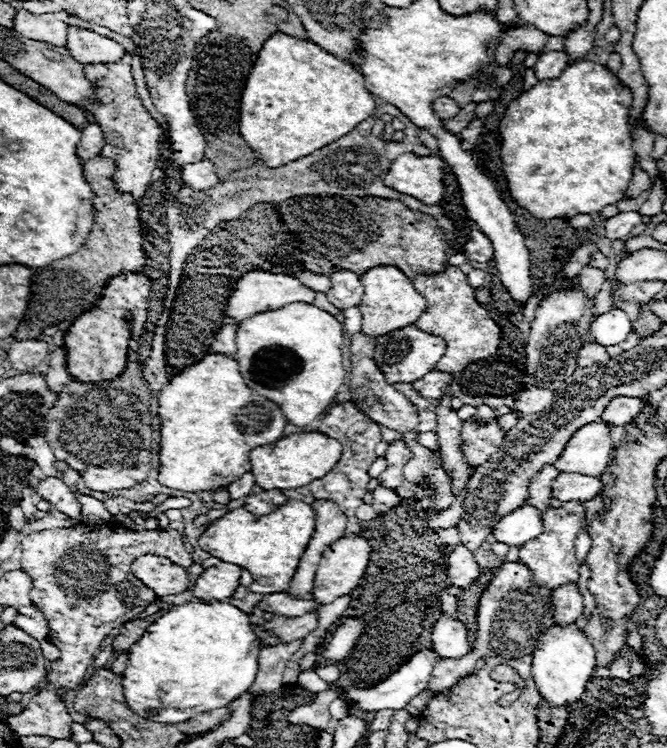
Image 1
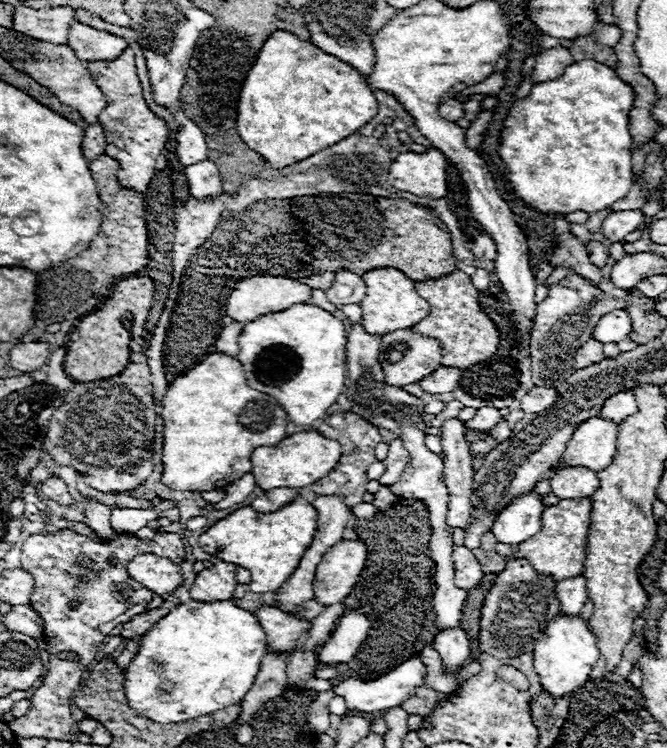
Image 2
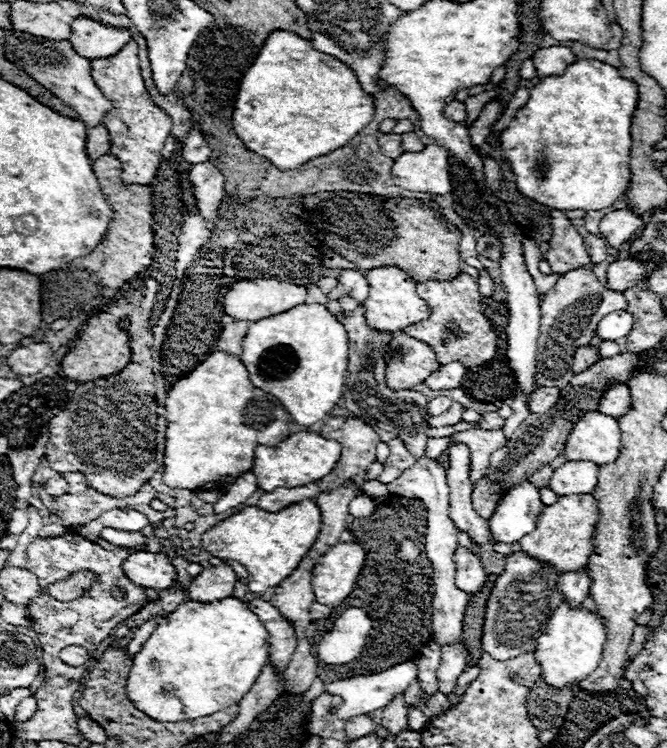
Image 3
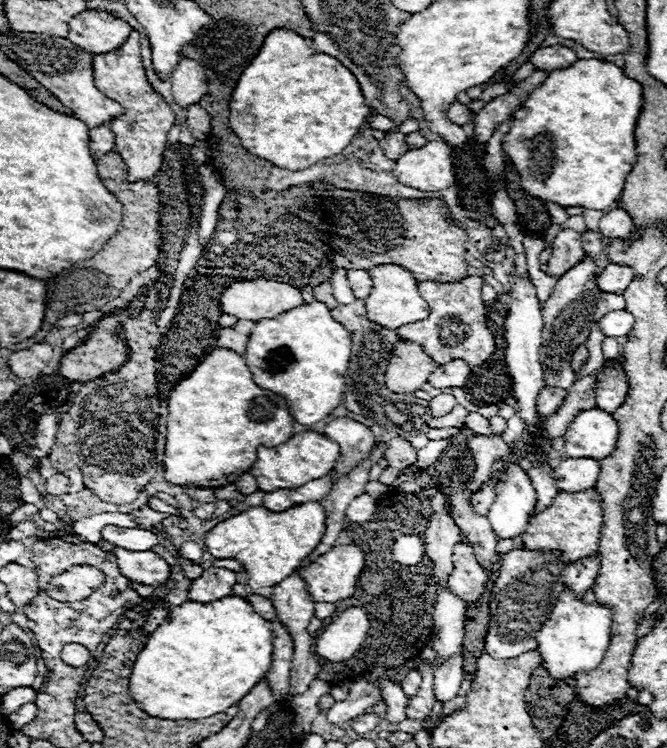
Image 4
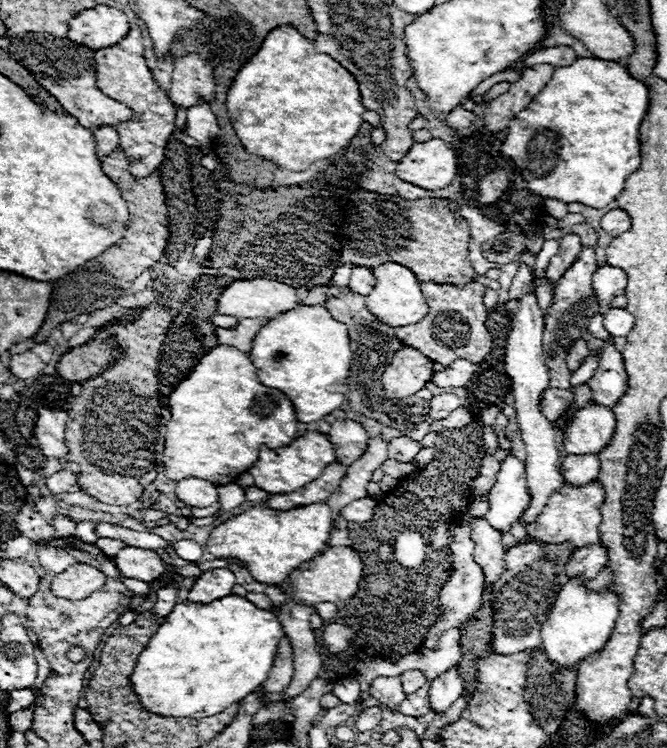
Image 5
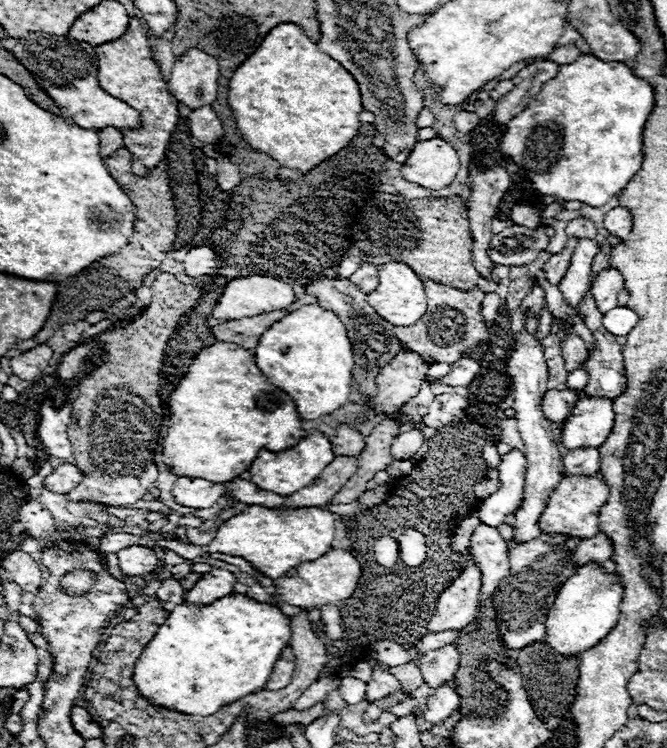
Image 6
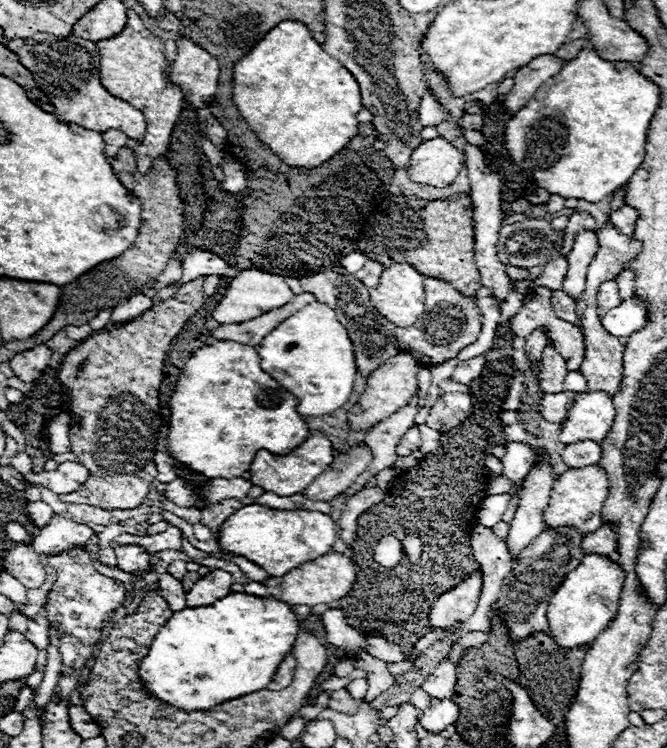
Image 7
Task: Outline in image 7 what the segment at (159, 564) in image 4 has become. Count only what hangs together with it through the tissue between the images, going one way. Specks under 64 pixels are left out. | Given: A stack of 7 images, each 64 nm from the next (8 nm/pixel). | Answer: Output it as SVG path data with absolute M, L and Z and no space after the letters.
M118 546L114 552L118 558L118 568L128 574L136 574L138 570L148 570L152 566L152 556L142 546Z

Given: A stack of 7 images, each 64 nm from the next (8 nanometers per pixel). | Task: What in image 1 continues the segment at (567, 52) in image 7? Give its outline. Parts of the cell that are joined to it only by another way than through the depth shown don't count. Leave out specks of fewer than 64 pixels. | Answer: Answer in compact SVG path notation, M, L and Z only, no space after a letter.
M546 52L538 56L538 62L534 64L534 74L538 80L552 80L562 74L562 70L568 66L564 52Z

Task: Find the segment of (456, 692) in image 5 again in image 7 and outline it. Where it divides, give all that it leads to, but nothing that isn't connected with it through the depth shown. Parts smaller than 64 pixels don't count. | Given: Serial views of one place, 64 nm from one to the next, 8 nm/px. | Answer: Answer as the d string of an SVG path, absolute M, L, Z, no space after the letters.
M452 698L450 700L432 700L430 706L424 710L420 724L428 732L440 732L448 724L456 722L456 718L458 718L458 704Z

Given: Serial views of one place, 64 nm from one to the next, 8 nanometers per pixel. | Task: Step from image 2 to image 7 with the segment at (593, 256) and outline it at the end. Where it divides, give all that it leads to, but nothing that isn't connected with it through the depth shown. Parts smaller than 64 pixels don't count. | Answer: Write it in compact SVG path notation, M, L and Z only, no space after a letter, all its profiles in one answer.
M576 212L570 216L570 222L566 226L566 238L564 238L564 248L562 248L562 254L566 254L570 248L572 248L572 242L574 238L578 236L580 230L598 230L594 218L588 214L588 212Z

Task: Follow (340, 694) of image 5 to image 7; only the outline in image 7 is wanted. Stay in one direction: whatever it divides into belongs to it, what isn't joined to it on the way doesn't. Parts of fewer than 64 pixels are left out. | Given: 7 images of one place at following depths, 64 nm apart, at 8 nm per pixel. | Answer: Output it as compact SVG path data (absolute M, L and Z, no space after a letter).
M356 678L356 680L352 680L352 682L346 684L346 690L348 690L348 694L350 694L352 698L364 698L366 686L368 686L368 684L366 684L364 678Z

